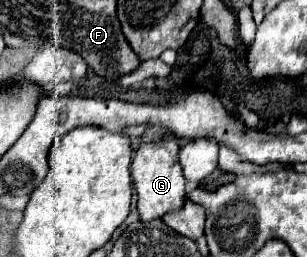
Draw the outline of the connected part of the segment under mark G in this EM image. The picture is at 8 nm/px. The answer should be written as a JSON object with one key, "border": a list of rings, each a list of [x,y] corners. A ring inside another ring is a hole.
{"border":[[[168,140],[168,142],[152,142],[152,144],[142,144],[136,150],[136,156],[132,160],[132,180],[136,186],[138,194],[138,212],[142,222],[158,220],[168,212],[176,212],[184,208],[186,192],[184,192],[184,176],[178,160],[178,142]]]}

